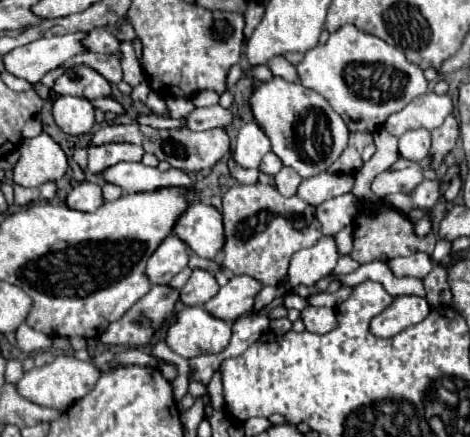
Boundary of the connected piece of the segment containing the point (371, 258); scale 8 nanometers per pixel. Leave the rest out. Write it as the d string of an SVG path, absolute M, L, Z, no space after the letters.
M381 206L377 210L377 214L369 214L367 210L361 210L361 214L357 216L355 220L355 234L353 234L353 252L351 252L351 258L357 260L359 264L365 264L365 262L375 262L375 260L381 260L381 262L387 262L391 258L397 258L397 256L411 256L415 252L425 252L425 254L433 254L433 248L435 248L435 234L427 234L423 238L415 236L413 232L413 226L409 222L407 216L387 208L387 206Z

